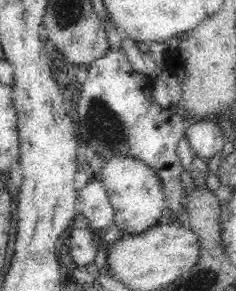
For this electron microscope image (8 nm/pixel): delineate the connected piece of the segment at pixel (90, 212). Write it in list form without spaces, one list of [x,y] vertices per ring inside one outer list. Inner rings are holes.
[[[98,176],[92,178],[83,188],[78,190],[78,199],[81,200],[81,217],[88,221],[88,229],[102,234],[114,224],[114,207],[110,203],[106,187]]]

